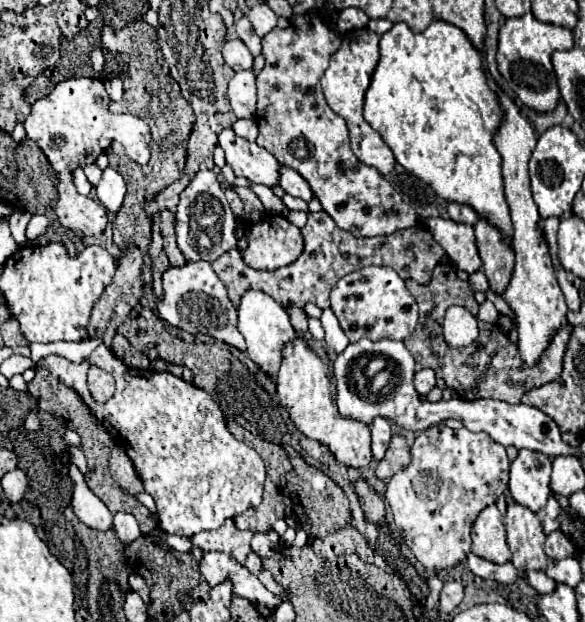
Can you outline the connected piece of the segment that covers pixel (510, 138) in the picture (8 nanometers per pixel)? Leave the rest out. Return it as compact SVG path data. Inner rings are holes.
M498 91L498 97L504 109L504 121L494 137L494 143L496 143L498 153L502 155L504 193L506 193L506 203L508 203L510 217L512 217L512 227L514 227L512 247L516 253L514 275L502 297L516 313L520 357L524 363L534 365L538 363L540 355L550 345L556 331L566 325L568 307L564 303L564 295L556 281L552 261L548 257L548 249L544 249L544 237L538 233L538 225L536 225L536 221L540 221L540 215L538 215L536 203L532 201L530 177L528 177L528 157L532 155L532 149L536 147L536 133L530 127L528 119L522 117L520 109L514 105L510 97L506 97L502 91Z

